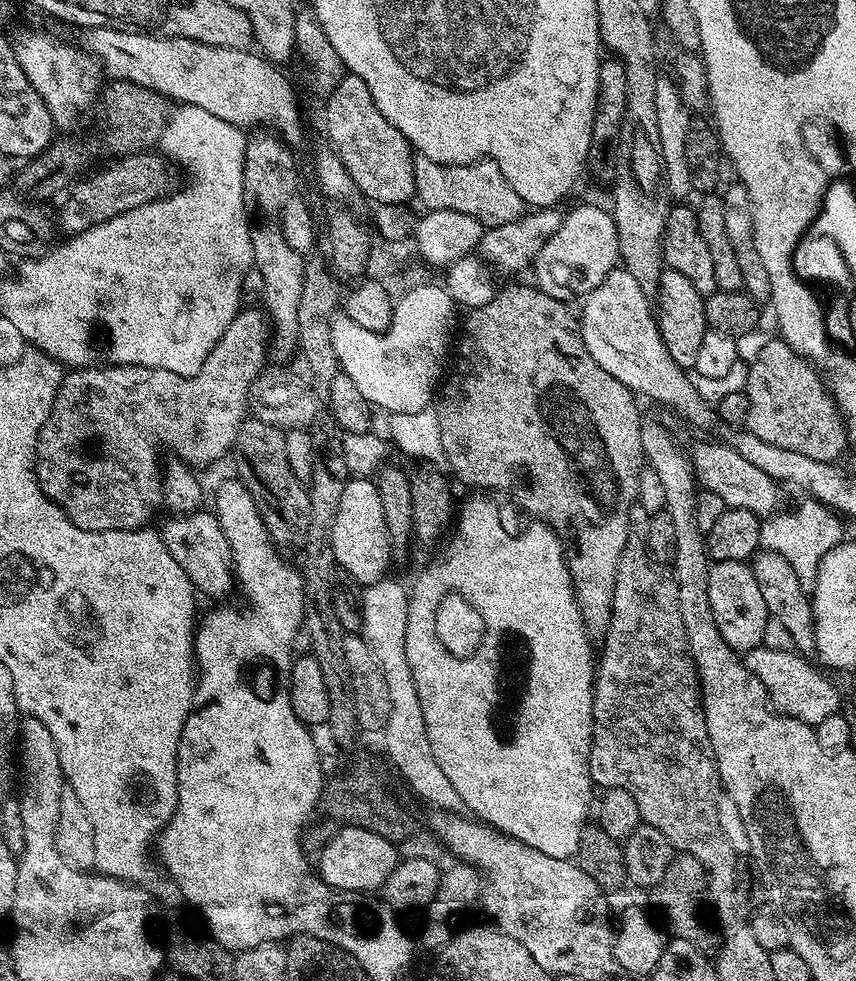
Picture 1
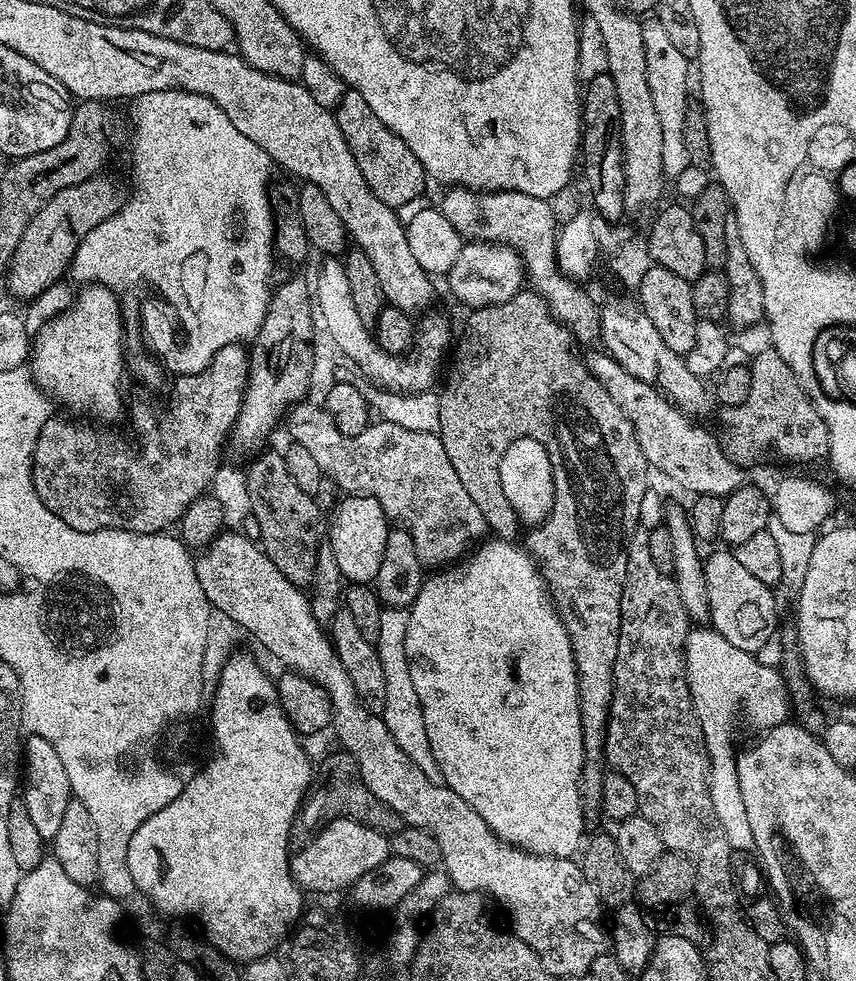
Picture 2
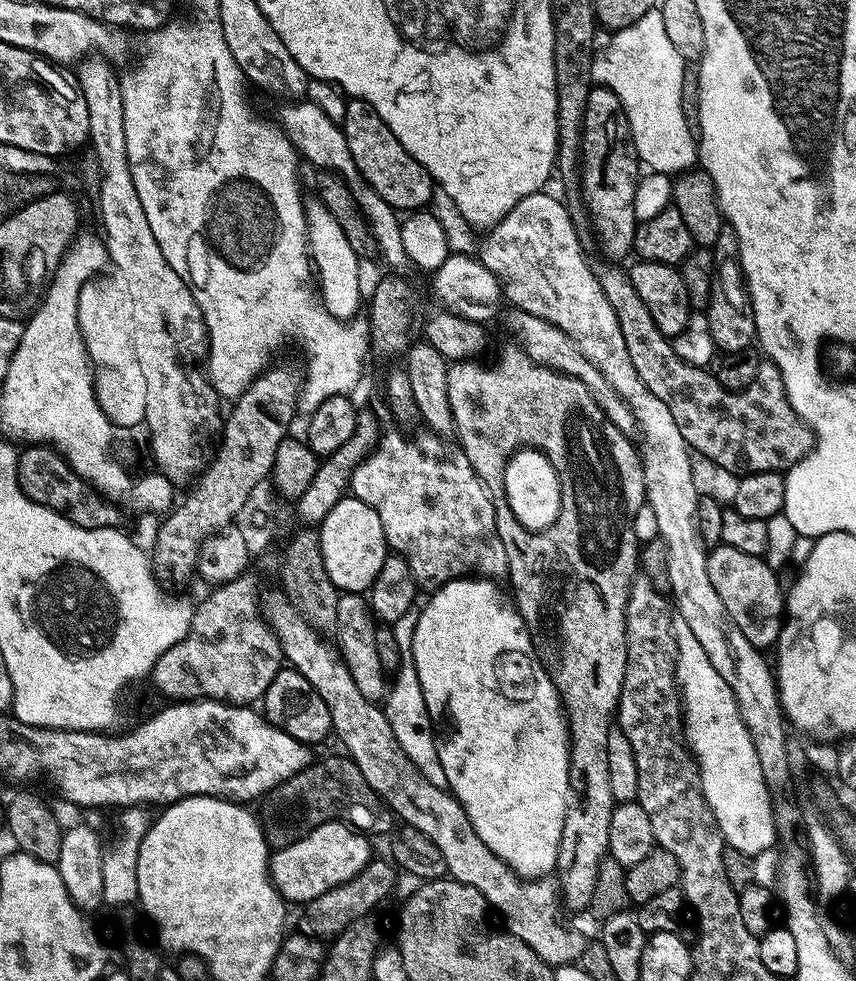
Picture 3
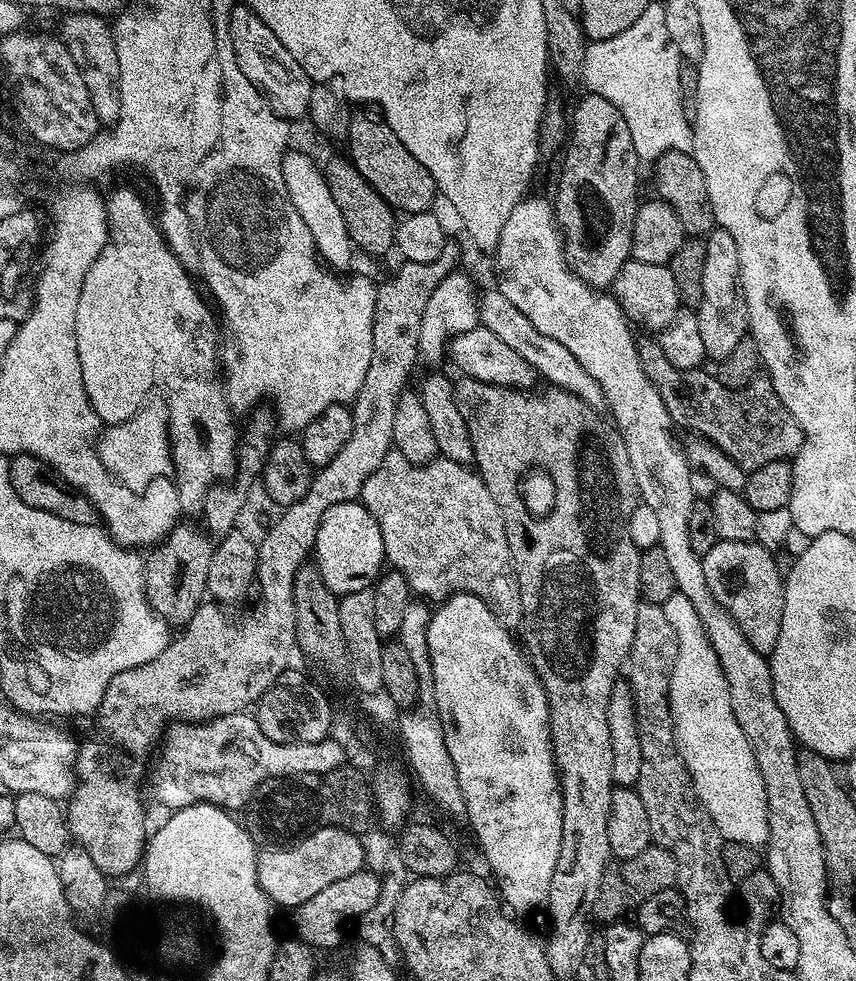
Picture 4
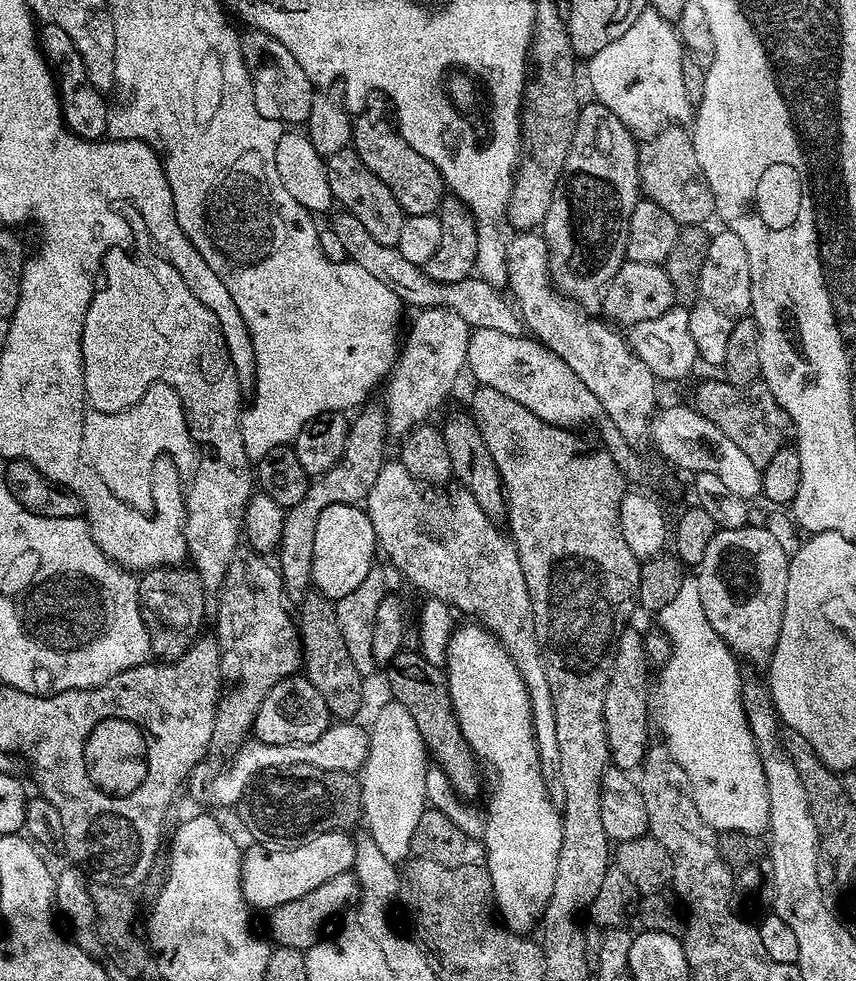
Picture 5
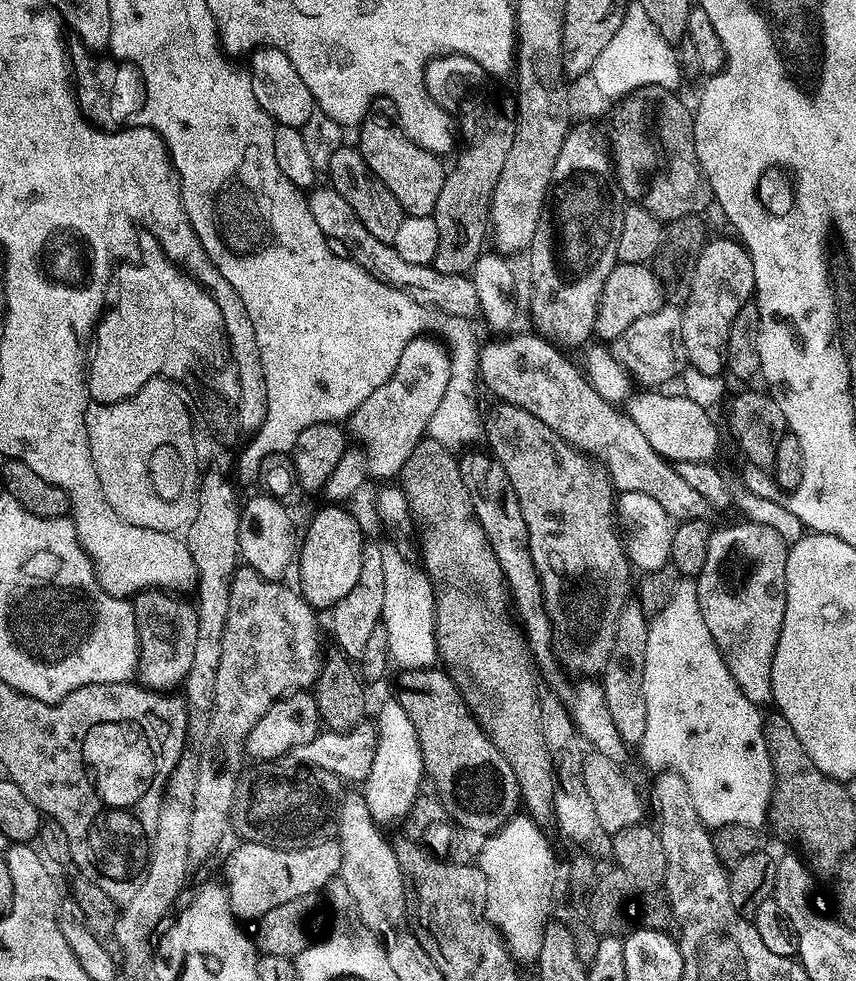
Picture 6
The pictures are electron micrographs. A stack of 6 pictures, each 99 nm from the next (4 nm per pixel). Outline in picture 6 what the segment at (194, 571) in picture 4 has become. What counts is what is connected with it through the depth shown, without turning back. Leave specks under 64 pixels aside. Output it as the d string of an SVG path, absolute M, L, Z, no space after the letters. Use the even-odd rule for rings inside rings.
M146 588L130 600L138 638L136 676L139 683L165 694L179 689L190 665L194 663L194 646L198 646L198 614L184 598L162 588Z

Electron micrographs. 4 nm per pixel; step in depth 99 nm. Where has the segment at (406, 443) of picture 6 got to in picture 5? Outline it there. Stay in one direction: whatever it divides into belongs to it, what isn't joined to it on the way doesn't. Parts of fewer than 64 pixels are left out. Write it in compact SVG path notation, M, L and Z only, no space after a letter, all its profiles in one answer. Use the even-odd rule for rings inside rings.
M426 308L415 313L416 321L408 332L408 341L403 341L398 359L391 369L387 379L388 393L382 397L382 403L388 413L388 431L393 437L400 438L412 431L413 428L425 423L428 416L448 395L460 376L460 371L465 371L468 363L468 338L470 329L458 314L451 312L449 308Z

